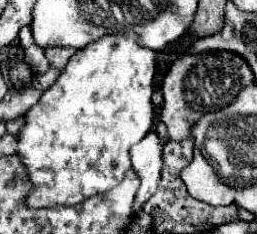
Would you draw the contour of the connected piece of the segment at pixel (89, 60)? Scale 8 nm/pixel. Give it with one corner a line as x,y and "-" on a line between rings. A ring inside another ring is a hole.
119,32
103,36
95,44
77,50
65,72
41,96
41,100
27,112
27,124
19,130
17,154
29,170
33,190
29,204
45,208
53,204
79,204
89,196
109,192
115,188
125,172
131,168
129,150
153,126
155,108
151,102
155,78
155,52
143,48
133,32

